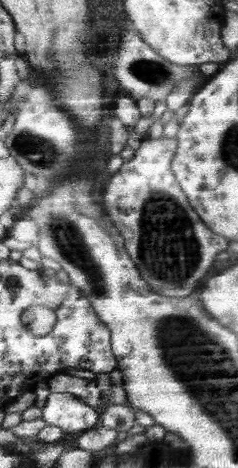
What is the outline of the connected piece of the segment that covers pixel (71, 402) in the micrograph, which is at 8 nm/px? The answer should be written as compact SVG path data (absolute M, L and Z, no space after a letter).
M51 393L42 411L43 418L49 424L64 428L69 438L98 427L103 416L103 409L72 393Z

